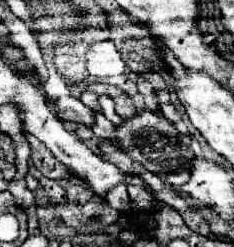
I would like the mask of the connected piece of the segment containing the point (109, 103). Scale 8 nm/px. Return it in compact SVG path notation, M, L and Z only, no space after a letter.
M99 96L99 106L101 106L105 118L111 120L113 124L119 124L119 122L123 121L121 116L115 112L115 100L111 96Z

